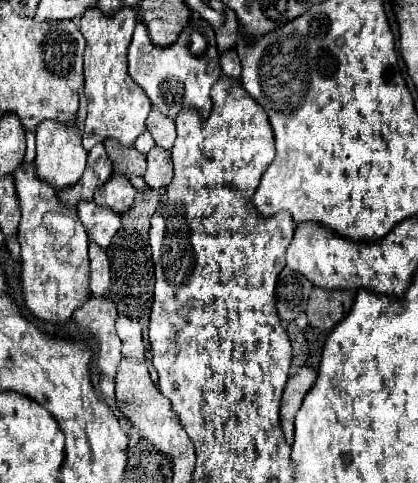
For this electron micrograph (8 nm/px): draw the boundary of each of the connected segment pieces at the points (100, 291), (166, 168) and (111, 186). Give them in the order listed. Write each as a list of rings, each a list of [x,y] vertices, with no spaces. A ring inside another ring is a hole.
[[[89,244],[89,262],[91,262],[91,270],[89,270],[89,290],[93,296],[103,296],[109,292],[109,284],[111,284],[111,270],[109,270],[109,260],[103,248],[99,248],[99,244]]]
[[[157,146],[151,148],[151,152],[147,154],[147,172],[143,178],[151,188],[165,188],[171,182],[173,162],[169,150]]]
[[[113,174],[111,180],[107,180],[107,184],[101,184],[95,190],[93,200],[97,204],[103,204],[103,206],[123,214],[131,208],[135,194],[137,194],[137,190],[131,186],[131,182],[125,176],[115,176]]]

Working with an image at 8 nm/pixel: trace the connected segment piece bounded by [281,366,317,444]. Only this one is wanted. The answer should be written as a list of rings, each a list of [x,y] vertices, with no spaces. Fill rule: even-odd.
[[[301,366],[299,372],[293,378],[289,378],[289,382],[287,382],[287,388],[285,388],[283,400],[281,400],[281,428],[283,428],[287,444],[293,444],[293,418],[295,418],[305,394],[315,384],[315,378],[317,378],[317,372],[311,366]]]

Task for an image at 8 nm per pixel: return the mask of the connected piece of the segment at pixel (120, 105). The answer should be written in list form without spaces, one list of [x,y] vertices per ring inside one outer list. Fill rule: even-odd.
[[[91,6],[81,16],[79,30],[87,40],[85,94],[89,100],[89,110],[83,134],[83,146],[87,150],[91,150],[97,142],[103,142],[105,138],[115,138],[123,146],[133,146],[135,138],[145,130],[145,120],[151,110],[151,102],[127,72],[127,48],[133,36],[135,22],[137,22],[137,10],[131,6],[125,6],[111,16]]]

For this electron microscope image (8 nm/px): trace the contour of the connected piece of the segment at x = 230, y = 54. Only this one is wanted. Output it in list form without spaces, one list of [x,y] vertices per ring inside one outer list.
[[[235,48],[221,52],[221,70],[223,70],[225,76],[241,78],[241,62],[239,62],[239,56],[237,56]]]

